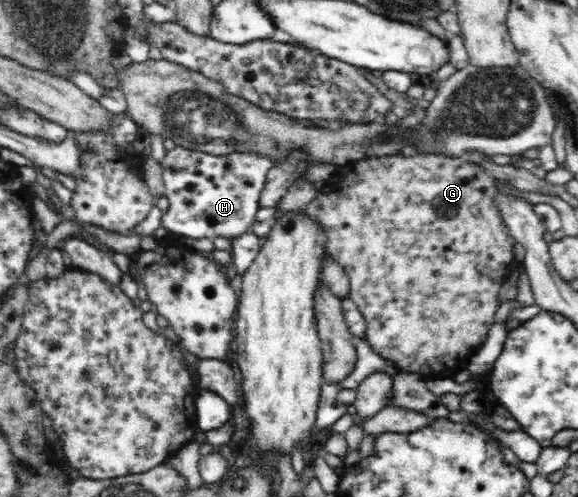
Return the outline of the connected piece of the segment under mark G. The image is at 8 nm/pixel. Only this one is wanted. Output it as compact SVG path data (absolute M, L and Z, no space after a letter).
M403 154L383 155L363 158L349 162L338 170L336 178L319 189L317 196L302 210L305 215L315 219L321 229L325 231L325 254L339 264L350 281L349 299L363 313L366 322L366 341L372 350L380 354L385 360L393 361L400 372L415 373L427 380L453 379L454 375L466 368L469 356L480 349L488 338L488 331L494 324L495 314L499 310L499 291L503 276L509 271L509 264L513 262L513 252L516 240L501 218L500 210L496 207L496 181L489 176L480 165L462 158L449 158L441 154L413 154L407 157Z

